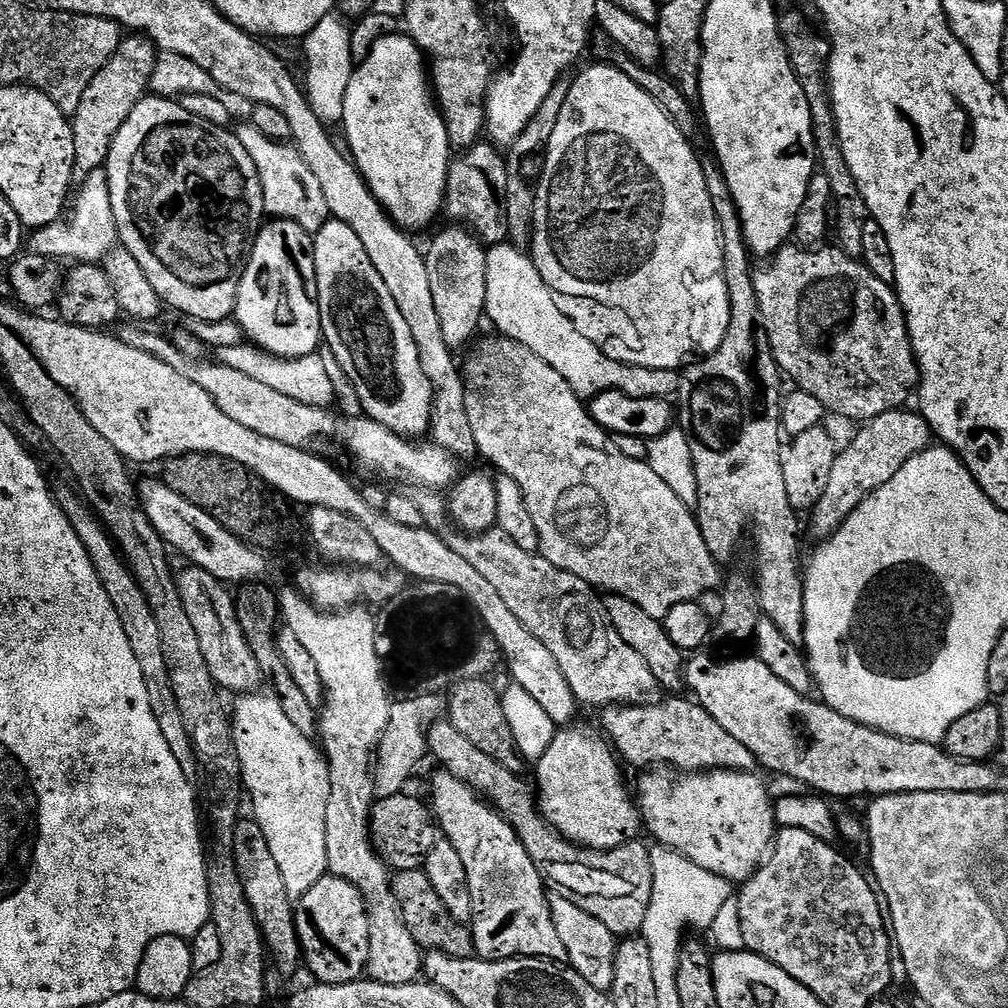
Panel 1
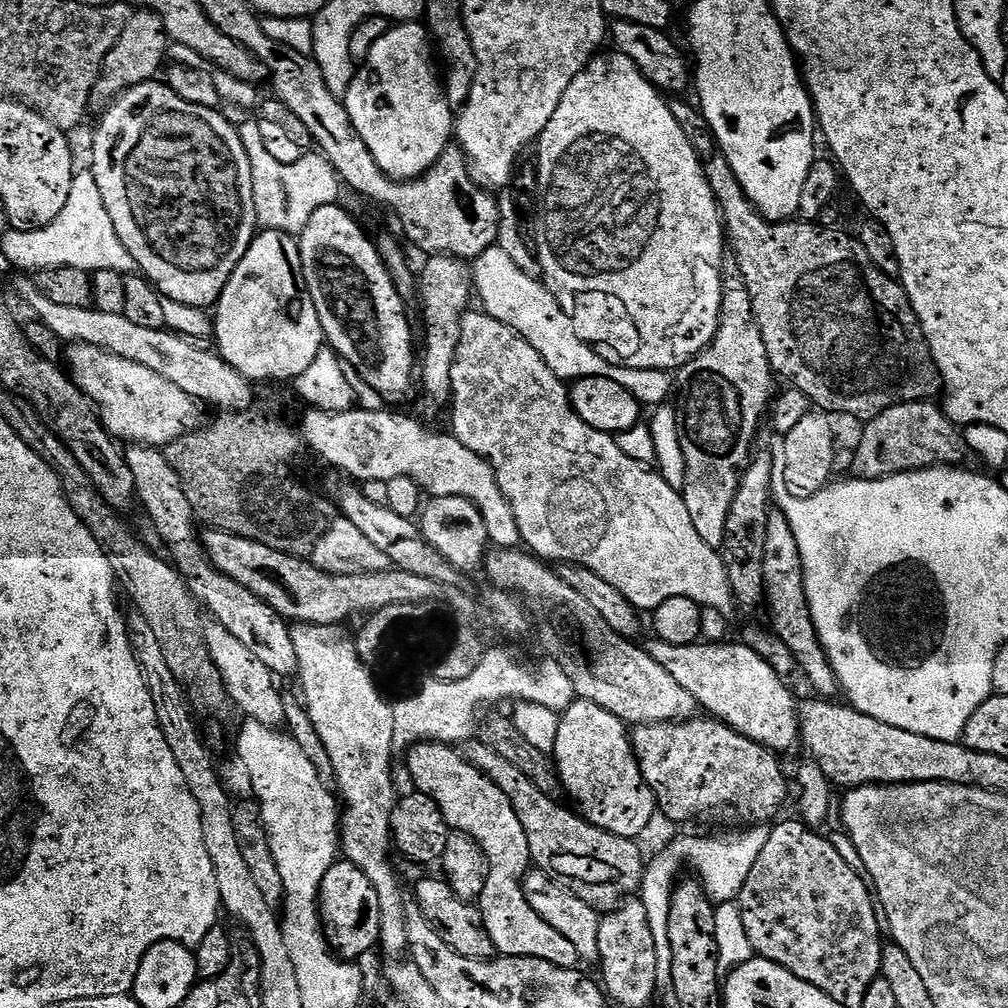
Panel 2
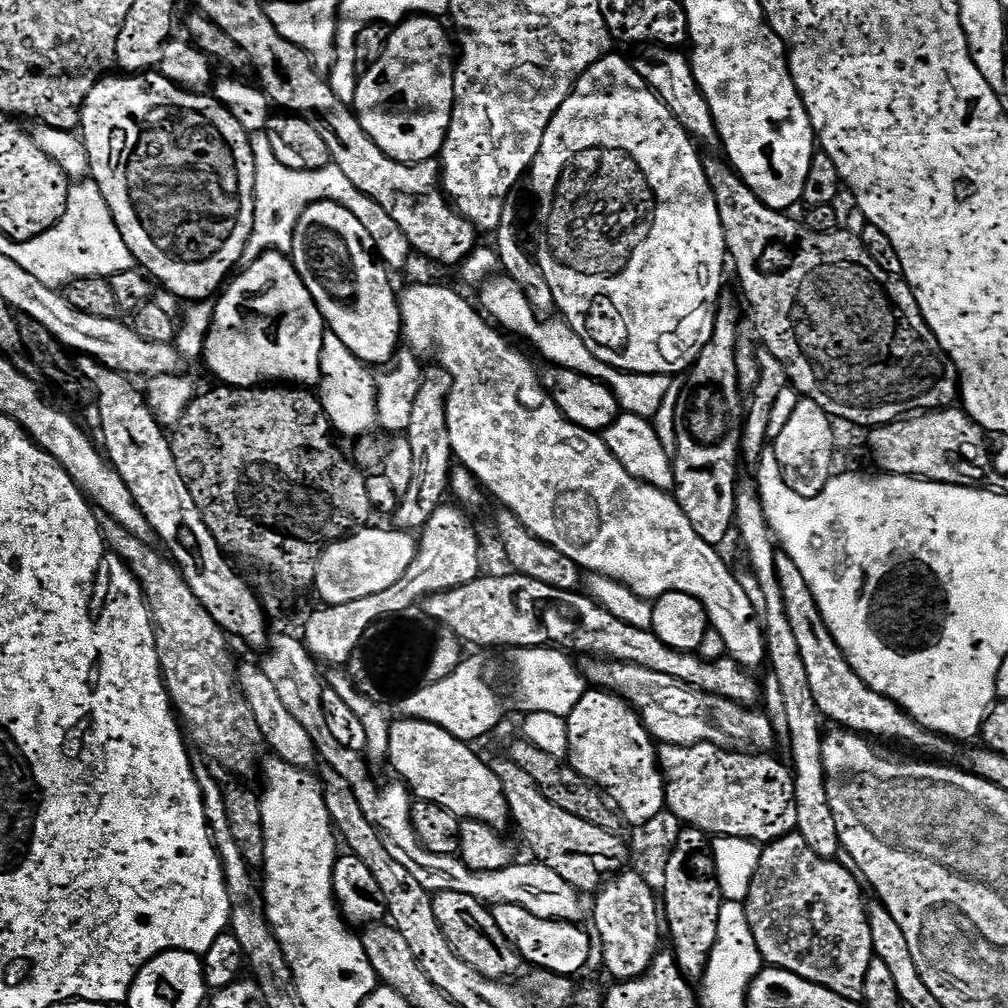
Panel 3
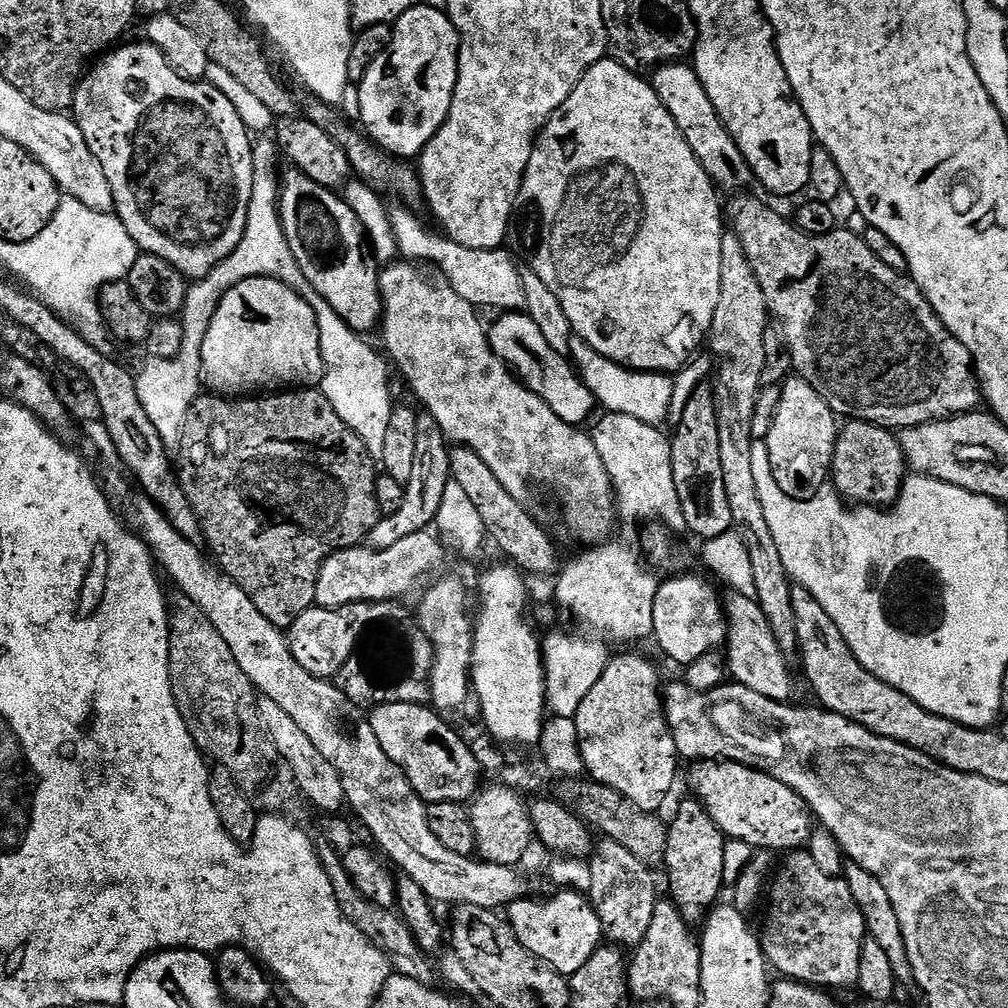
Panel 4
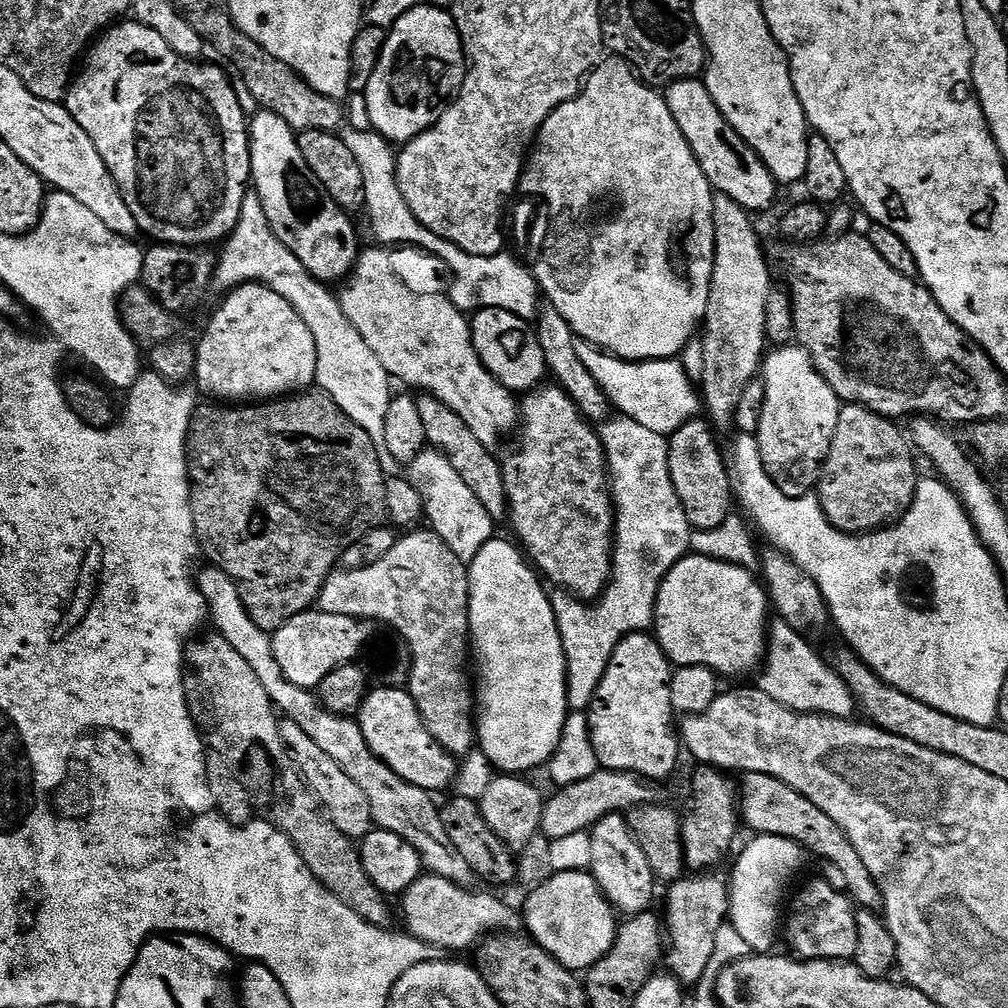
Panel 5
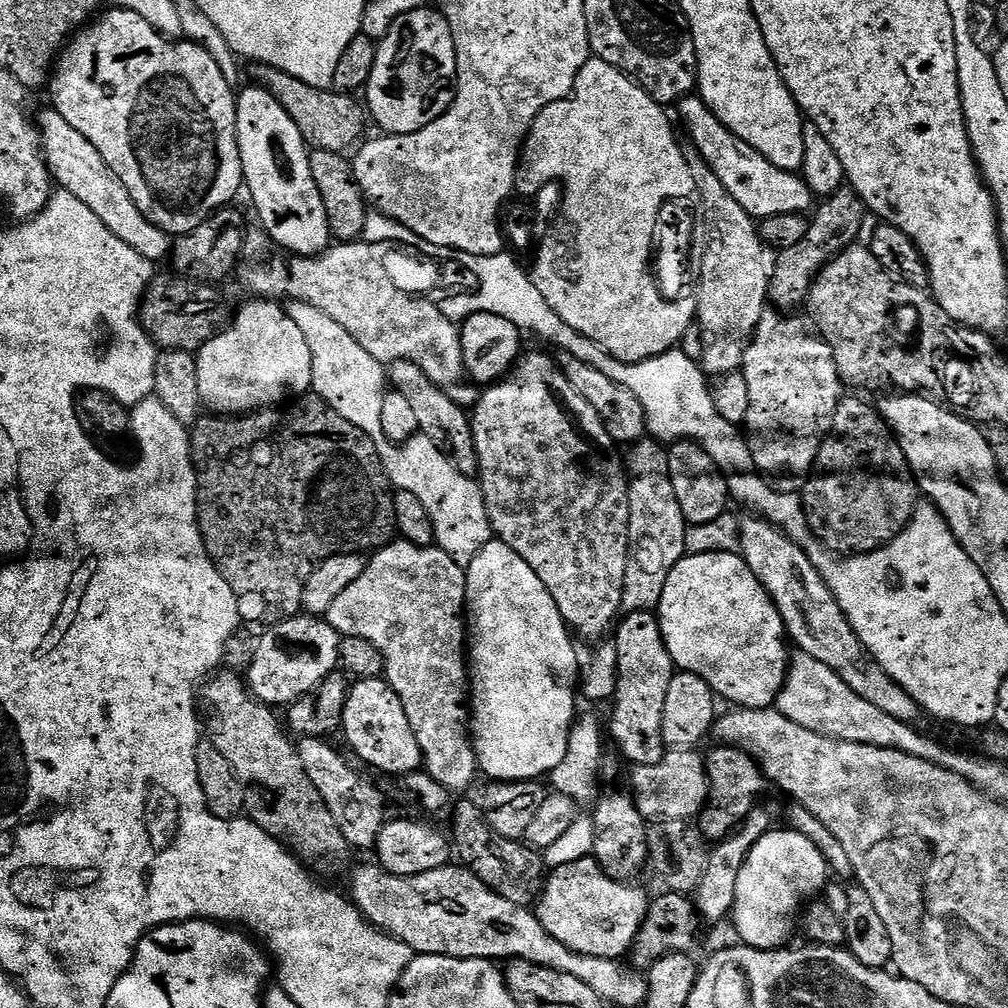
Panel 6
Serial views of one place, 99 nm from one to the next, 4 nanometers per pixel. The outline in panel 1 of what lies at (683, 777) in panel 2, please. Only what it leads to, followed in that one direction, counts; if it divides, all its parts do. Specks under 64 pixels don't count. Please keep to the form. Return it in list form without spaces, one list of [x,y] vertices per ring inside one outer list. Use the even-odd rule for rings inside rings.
[[[664,698],[653,704],[618,703],[603,709],[603,735],[627,767],[629,764],[632,768],[648,770],[653,766],[667,766],[684,774],[713,770],[752,772],[757,767],[754,754],[738,738],[722,730],[695,699],[680,699],[684,698]]]

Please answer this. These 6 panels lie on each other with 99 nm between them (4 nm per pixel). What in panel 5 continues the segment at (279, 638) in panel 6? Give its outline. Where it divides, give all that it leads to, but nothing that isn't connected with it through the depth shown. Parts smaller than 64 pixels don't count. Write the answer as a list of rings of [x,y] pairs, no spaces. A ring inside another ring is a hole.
[[[309,610],[290,618],[290,622],[271,633],[274,658],[278,658],[278,666],[282,666],[282,674],[286,674],[291,684],[316,690],[330,670],[338,670],[338,666],[353,663],[357,659],[356,655],[363,650],[372,628],[371,623],[356,620],[352,616]]]

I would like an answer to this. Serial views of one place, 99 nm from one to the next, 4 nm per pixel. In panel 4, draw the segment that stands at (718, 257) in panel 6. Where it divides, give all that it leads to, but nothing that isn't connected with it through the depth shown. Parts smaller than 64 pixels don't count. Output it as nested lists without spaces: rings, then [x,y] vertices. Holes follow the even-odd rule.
[[[725,231],[722,238],[722,286],[718,294],[718,310],[714,310],[714,322],[710,333],[714,361],[714,395],[718,414],[718,454],[722,461],[722,482],[726,486],[726,502],[730,502],[730,518],[734,531],[741,536],[750,554],[751,570],[758,589],[756,604],[766,614],[770,630],[785,654],[797,651],[798,629],[794,622],[794,581],[788,577],[786,565],[778,555],[774,534],[766,523],[766,510],[762,510],[762,498],[758,498],[758,481],[754,479],[754,441],[752,423],[754,406],[762,387],[762,366],[766,366],[766,342],[764,331],[770,326],[770,313],[766,306],[766,294],[758,286],[754,266],[742,248],[736,233]]]

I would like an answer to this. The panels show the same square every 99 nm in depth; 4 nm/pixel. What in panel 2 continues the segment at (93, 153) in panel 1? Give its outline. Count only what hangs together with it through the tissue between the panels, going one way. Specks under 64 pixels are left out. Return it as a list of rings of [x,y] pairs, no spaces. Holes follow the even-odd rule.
[[[151,10],[133,11],[132,17],[126,22],[126,30],[122,30],[122,38],[118,38],[118,42],[114,42],[114,50],[106,54],[106,62],[92,91],[91,107],[103,110],[121,92],[127,92],[128,89],[145,84],[148,80],[156,80],[160,67],[162,72],[168,60],[169,47],[168,31],[158,13]]]

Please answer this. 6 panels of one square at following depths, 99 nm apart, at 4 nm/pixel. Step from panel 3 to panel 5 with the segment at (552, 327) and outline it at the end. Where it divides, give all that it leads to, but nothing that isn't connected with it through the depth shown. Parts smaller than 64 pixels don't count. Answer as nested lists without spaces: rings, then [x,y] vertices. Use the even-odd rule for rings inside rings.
[[[580,340],[576,349],[578,358],[582,358],[582,366],[594,374],[594,380],[608,396],[608,403],[623,417],[638,422],[638,426],[646,426],[654,430],[654,434],[668,438],[686,421],[695,420],[701,415],[701,393],[694,387],[679,359],[639,362],[621,360],[588,340]]]

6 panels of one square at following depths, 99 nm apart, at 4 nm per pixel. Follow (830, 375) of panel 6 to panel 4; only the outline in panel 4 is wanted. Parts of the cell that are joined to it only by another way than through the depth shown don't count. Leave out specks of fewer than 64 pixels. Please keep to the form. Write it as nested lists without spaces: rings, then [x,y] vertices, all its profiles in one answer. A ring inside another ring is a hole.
[[[799,378],[785,380],[780,390],[778,414],[774,416],[766,443],[772,477],[787,496],[793,496],[795,500],[807,500],[829,483],[837,435],[838,417],[830,410],[830,406],[822,398],[822,394],[818,394],[818,390],[814,390],[814,386],[810,386],[810,382],[805,380]]]

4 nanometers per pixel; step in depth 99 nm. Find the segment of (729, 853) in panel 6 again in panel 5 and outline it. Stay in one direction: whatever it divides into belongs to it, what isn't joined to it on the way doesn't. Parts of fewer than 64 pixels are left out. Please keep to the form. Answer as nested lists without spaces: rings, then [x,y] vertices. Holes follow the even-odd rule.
[[[688,874],[667,885],[668,897],[664,900],[664,912],[662,911],[662,920],[666,925],[667,971],[684,986],[695,986],[699,984],[700,979],[709,975],[714,958],[714,938],[718,938],[718,930],[729,919],[730,884],[725,877],[723,880],[716,875],[720,874]]]

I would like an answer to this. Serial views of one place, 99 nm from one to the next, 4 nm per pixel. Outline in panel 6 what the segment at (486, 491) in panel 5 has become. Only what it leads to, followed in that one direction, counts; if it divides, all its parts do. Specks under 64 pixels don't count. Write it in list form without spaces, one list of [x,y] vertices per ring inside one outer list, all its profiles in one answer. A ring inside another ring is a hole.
[[[399,360],[390,365],[386,372],[391,387],[397,392],[406,394],[412,407],[418,413],[418,426],[423,435],[429,436],[443,452],[458,466],[460,470],[470,477],[477,475],[480,467],[479,458],[476,456],[472,421],[469,413],[454,403],[427,374],[422,366],[416,366],[409,360]]]

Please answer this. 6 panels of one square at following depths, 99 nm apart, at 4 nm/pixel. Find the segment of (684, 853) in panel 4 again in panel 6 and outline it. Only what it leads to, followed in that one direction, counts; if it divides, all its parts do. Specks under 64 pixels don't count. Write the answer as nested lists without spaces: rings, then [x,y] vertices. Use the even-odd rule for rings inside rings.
[[[716,746],[712,753],[707,753],[706,763],[710,806],[700,813],[698,827],[705,840],[719,842],[727,840],[757,807],[761,799],[759,796],[764,792],[766,777],[756,757],[735,746]]]

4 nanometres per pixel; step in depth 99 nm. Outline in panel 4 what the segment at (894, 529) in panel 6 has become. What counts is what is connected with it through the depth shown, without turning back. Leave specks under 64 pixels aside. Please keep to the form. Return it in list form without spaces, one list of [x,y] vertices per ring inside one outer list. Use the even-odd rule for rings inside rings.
[[[848,420],[845,425],[839,429],[832,459],[830,480],[835,491],[856,506],[885,509],[895,504],[906,479],[897,433],[865,420]]]

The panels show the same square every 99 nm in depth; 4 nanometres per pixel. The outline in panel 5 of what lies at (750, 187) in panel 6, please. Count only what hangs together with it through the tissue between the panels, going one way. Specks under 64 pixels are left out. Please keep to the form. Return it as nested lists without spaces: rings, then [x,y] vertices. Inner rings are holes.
[[[703,79],[679,80],[663,89],[662,95],[698,166],[702,166],[702,174],[706,174],[713,193],[734,198],[734,202],[750,214],[766,211],[776,200],[778,181],[772,177],[762,158],[758,158],[754,149],[736,133],[734,126],[726,122]]]

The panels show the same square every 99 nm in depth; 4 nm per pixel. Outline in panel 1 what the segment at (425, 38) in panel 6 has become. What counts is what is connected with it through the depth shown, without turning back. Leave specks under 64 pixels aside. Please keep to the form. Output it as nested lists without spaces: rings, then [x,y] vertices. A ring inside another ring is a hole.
[[[397,34],[382,38],[382,42],[378,42],[378,46],[374,46],[374,50],[370,50],[368,57],[359,61],[358,67],[353,71],[350,78],[350,86],[346,90],[346,106],[344,107],[342,127],[344,127],[344,136],[348,139],[349,149],[347,148],[347,151],[350,153],[352,163],[356,165],[356,169],[360,171],[364,181],[367,182],[368,188],[374,194],[374,198],[388,213],[388,217],[393,223],[398,225],[399,228],[413,230],[412,228],[426,227],[436,215],[441,215],[444,206],[444,191],[448,185],[448,165],[450,163],[448,131],[446,130],[444,115],[441,114],[433,93],[430,91],[430,72],[426,67],[426,57],[417,44],[413,42],[411,36]]]

